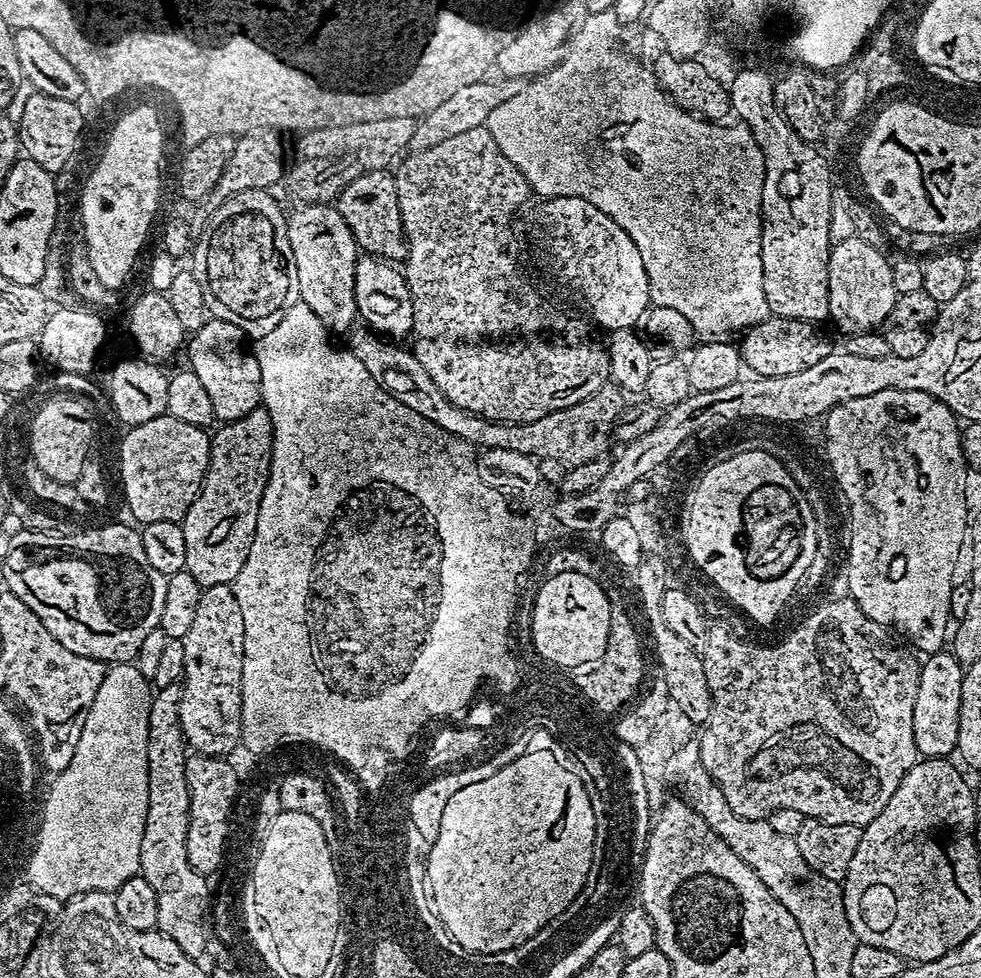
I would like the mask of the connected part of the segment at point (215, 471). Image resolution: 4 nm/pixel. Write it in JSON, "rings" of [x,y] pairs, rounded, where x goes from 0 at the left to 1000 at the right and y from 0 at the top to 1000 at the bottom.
{"rings":[[[265,444],[265,452],[253,452],[257,456],[249,460],[214,460],[204,504],[186,533],[190,550],[188,580],[204,596],[205,602],[236,597],[255,566],[263,538],[263,521],[273,492],[273,472],[277,468],[277,456],[271,456],[267,448]]]}

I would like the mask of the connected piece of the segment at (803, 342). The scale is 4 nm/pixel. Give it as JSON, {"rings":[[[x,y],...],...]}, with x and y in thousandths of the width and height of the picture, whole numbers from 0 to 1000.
{"rings":[[[784,321],[753,345],[752,355],[757,375],[771,384],[796,384],[813,382],[813,378],[826,378],[826,374],[838,370],[838,366],[850,359],[850,352],[832,335],[835,334],[827,327],[806,327]]]}

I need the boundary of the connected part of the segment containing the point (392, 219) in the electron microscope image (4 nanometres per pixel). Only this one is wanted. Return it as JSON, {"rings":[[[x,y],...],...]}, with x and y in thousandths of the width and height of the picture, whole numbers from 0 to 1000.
{"rings":[[[382,174],[361,181],[347,193],[340,212],[349,219],[353,231],[357,231],[364,255],[397,268],[408,268],[415,263],[416,252],[412,248],[412,232],[406,215],[404,181],[399,175]]]}

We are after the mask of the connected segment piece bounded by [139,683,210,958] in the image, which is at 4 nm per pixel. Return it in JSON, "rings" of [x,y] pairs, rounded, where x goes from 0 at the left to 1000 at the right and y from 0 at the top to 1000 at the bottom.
{"rings":[[[182,698],[162,704],[156,711],[151,735],[151,827],[145,853],[142,895],[146,896],[157,914],[161,914],[159,949],[181,963],[181,971],[197,980],[212,969],[214,961],[214,904],[194,885],[192,876],[192,833],[194,808],[190,800],[190,762],[181,734]]]}

